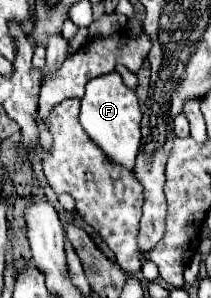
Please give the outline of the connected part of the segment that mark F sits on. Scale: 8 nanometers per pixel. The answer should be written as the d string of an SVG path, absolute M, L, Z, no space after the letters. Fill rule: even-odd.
M117 72L93 78L87 82L87 92L81 100L81 114L79 122L87 136L95 140L95 144L103 150L107 160L113 160L113 164L119 164L127 168L129 172L135 166L135 156L139 152L141 144L141 132L139 132L139 122L141 122L141 110L139 110L139 100L135 92L131 92L121 76Z

